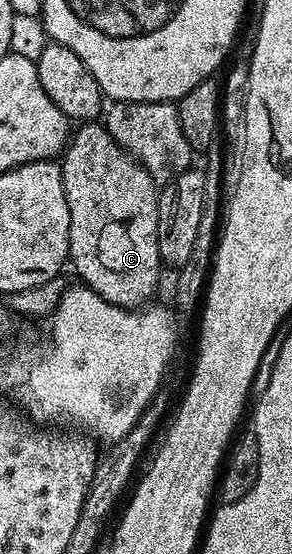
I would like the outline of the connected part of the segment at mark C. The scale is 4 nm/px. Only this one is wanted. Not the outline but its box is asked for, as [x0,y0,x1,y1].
[61,123,160,309]

